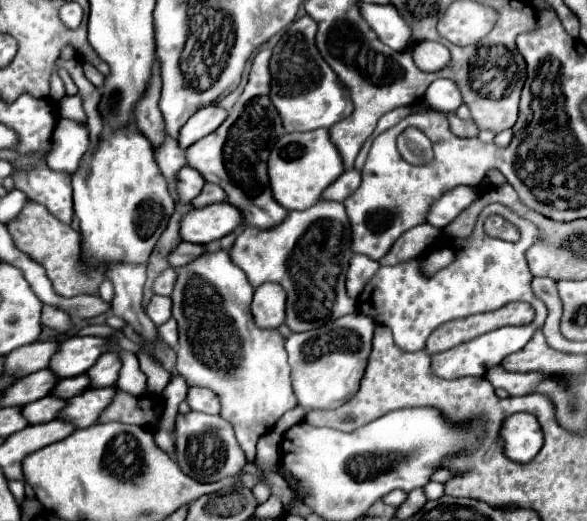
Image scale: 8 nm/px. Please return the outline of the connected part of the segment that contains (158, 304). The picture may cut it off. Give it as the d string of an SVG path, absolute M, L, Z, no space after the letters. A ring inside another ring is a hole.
M153 295L153 299L147 305L147 315L157 327L163 325L171 317L171 299L163 295Z

